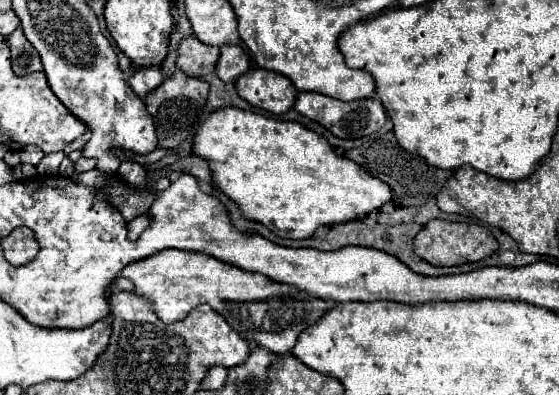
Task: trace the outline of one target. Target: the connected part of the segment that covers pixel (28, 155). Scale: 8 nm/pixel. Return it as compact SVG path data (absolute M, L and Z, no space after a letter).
M27 146L27 148L21 150L21 160L23 160L23 162L29 162L29 164L33 164L33 166L37 166L43 156L45 156L45 154L43 154L37 146Z

